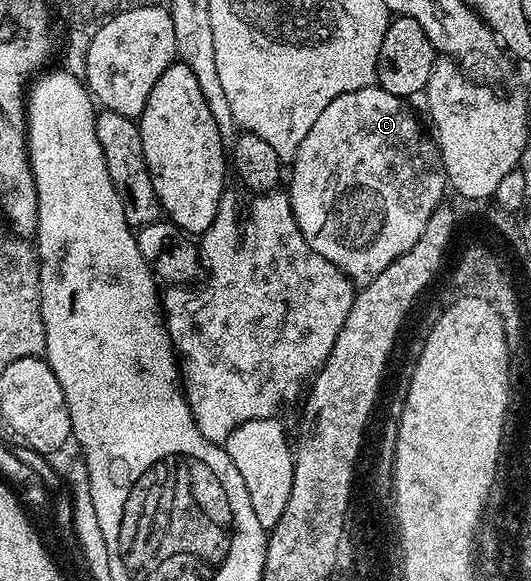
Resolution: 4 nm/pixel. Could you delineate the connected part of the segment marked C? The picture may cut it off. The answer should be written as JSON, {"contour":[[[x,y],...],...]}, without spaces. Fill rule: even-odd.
{"contour":[[[379,86],[338,94],[318,114],[314,126],[310,126],[310,134],[302,138],[290,161],[292,177],[286,191],[302,238],[306,238],[314,254],[322,254],[326,262],[338,266],[356,286],[378,278],[390,262],[418,242],[422,230],[426,230],[426,222],[430,222],[430,214],[441,207],[444,188],[446,192],[440,149],[426,128],[424,133],[419,118],[408,104],[411,103],[405,97],[390,94]]]}

